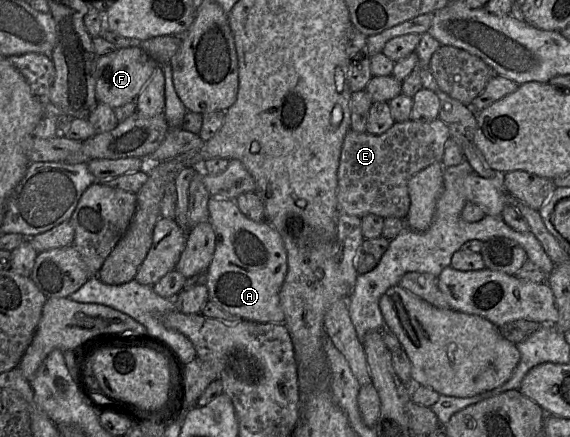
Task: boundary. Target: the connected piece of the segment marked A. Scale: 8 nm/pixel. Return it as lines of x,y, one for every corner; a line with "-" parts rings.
210,197
208,211
209,221
216,235
213,259
206,270
208,300
246,321
285,324
279,291
286,277
288,260
280,234
266,221
255,222
247,218
240,211
235,200

